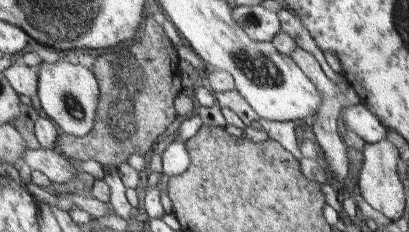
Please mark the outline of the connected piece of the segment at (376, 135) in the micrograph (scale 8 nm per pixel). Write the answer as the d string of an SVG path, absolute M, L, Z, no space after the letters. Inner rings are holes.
M360 104L360 116L344 116L348 106L341 108L341 124L343 128L352 131L365 143L377 143L385 140L386 126L366 106Z

